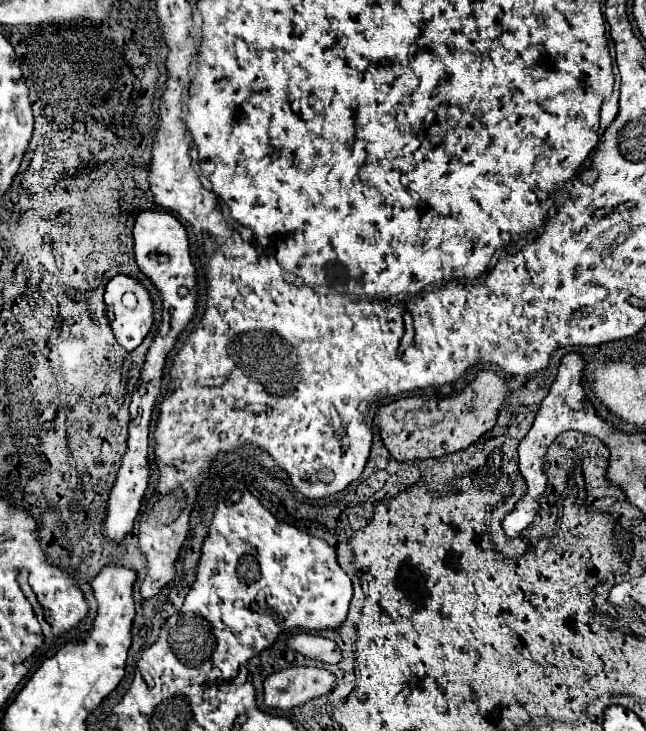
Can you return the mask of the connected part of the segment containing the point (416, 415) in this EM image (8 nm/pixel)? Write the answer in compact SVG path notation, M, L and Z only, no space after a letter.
M479 370L469 386L457 396L447 398L399 398L377 410L377 424L381 428L381 438L391 456L399 462L415 458L439 458L443 454L459 452L473 442L477 442L485 432L497 424L499 408L509 396L507 384L491 370Z

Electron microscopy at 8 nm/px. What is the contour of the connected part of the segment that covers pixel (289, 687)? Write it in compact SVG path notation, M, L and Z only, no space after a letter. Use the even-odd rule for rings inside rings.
M290 666L265 678L263 700L269 708L289 712L313 698L327 696L335 688L335 681L335 676L325 669ZM321 682L327 682L327 688L319 688Z

